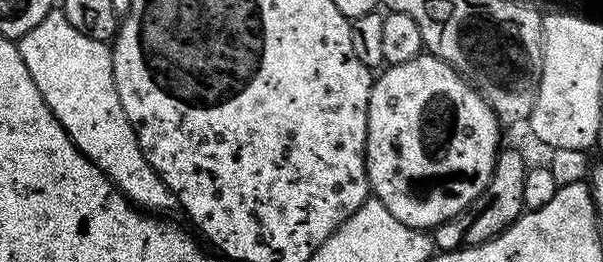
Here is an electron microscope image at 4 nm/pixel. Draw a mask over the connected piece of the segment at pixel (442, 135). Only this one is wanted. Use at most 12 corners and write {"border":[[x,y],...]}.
{"border":[[427,53],[385,66],[368,185],[435,229],[486,189],[502,124]]}

